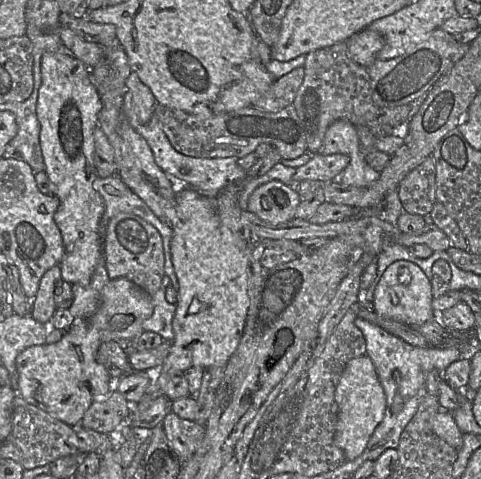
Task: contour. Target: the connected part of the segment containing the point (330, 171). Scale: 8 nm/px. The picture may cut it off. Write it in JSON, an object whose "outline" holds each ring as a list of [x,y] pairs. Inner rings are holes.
{"outline":[[[313,154],[309,162],[296,168],[293,179],[296,182],[309,180],[324,184],[334,181],[347,167],[349,157],[344,154],[321,155]]]}

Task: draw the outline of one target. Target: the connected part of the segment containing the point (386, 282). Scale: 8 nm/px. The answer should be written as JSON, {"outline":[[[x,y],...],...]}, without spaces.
{"outline":[[[398,260],[390,264],[379,279],[373,292],[372,309],[383,318],[395,320],[406,325],[421,325],[432,319],[435,311],[432,308],[432,288],[429,279],[424,272],[414,263],[407,260]]]}

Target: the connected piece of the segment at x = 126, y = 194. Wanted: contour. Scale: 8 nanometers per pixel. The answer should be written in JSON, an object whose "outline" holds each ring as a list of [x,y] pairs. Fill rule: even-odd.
{"outline":[[[117,174],[106,178],[97,177],[93,186],[105,202],[105,212],[99,225],[99,233],[103,238],[103,242],[110,220],[119,213],[133,213],[152,224],[163,240],[165,274],[171,279],[172,286],[179,294],[179,282],[171,256],[171,239],[173,236],[171,226],[157,217],[148,205]]]}

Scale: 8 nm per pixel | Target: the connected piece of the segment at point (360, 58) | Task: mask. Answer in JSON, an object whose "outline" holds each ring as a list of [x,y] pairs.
{"outline":[[[365,28],[353,34],[346,45],[351,58],[359,65],[368,68],[377,59],[377,54],[384,46],[383,36],[373,30]]]}

